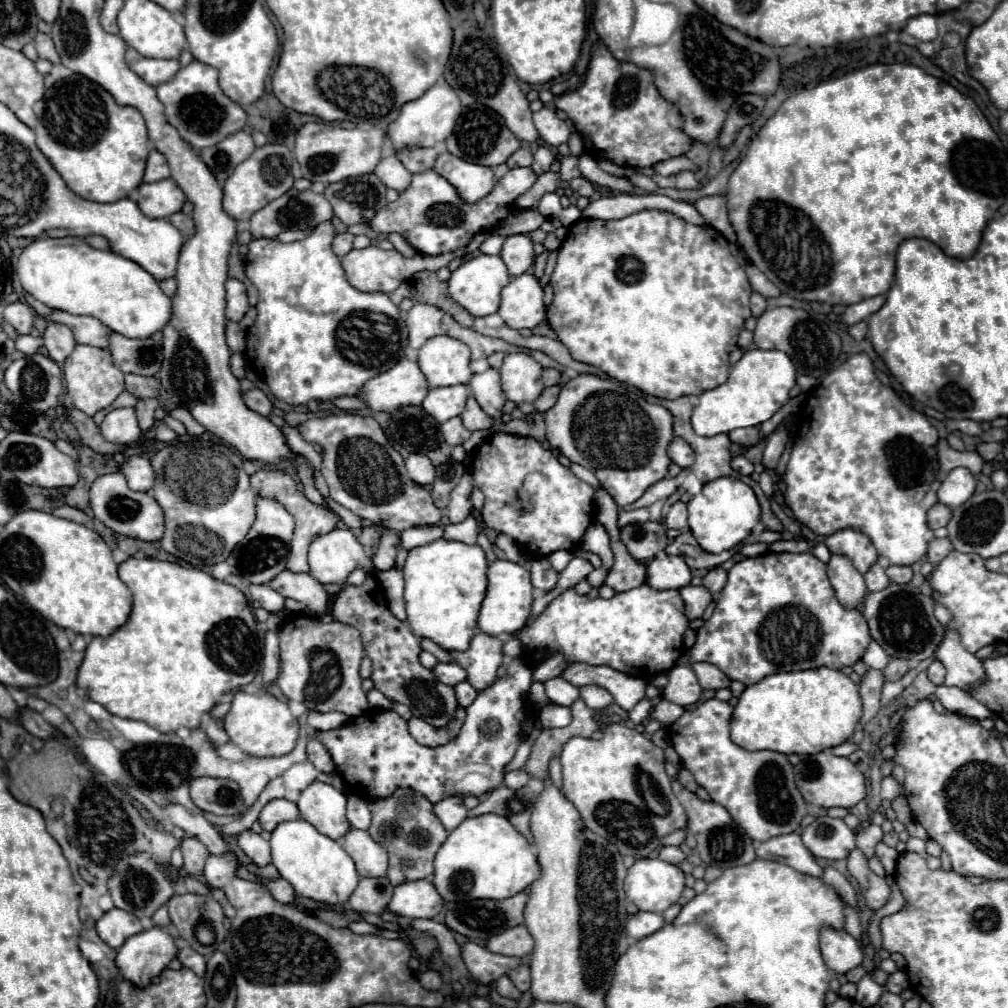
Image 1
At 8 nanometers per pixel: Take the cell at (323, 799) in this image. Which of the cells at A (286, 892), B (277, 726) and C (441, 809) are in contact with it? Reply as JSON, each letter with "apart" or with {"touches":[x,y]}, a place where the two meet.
{"A":"apart","B":"apart","C":"apart"}

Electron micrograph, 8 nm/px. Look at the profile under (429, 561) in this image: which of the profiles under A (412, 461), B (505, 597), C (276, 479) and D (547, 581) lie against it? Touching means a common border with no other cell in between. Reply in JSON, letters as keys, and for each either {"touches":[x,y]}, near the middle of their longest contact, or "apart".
{"A":"apart","B":{"touches":[485,594]},"C":"apart","D":"apart"}

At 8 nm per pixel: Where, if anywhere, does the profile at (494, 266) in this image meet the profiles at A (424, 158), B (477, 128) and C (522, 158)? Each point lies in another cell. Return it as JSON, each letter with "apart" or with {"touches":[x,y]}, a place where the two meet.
{"A":"apart","B":"apart","C":"apart"}

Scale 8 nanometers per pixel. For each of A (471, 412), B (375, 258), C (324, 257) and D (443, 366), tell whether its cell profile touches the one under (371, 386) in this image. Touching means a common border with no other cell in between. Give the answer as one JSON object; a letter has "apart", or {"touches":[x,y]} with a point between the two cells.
{"A":"apart","B":"apart","C":{"touches":[377,375]},"D":{"touches":[423,374]}}

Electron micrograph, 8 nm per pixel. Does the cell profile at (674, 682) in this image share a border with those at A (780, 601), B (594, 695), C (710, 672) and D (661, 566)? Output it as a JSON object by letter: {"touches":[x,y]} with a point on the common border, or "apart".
{"A":{"touches":[684,663]},"B":"apart","C":{"touches":[695,675]},"D":"apart"}

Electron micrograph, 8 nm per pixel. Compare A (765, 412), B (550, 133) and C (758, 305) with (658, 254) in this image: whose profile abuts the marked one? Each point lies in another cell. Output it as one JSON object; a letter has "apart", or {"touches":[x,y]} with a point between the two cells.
{"A":{"touches":[717,385]},"B":"apart","C":{"touches":[749,305]}}

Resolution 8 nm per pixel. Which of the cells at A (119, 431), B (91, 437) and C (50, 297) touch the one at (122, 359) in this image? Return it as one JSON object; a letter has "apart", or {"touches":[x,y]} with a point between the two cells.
{"A":"apart","B":"apart","C":{"touches":[130,337]}}

